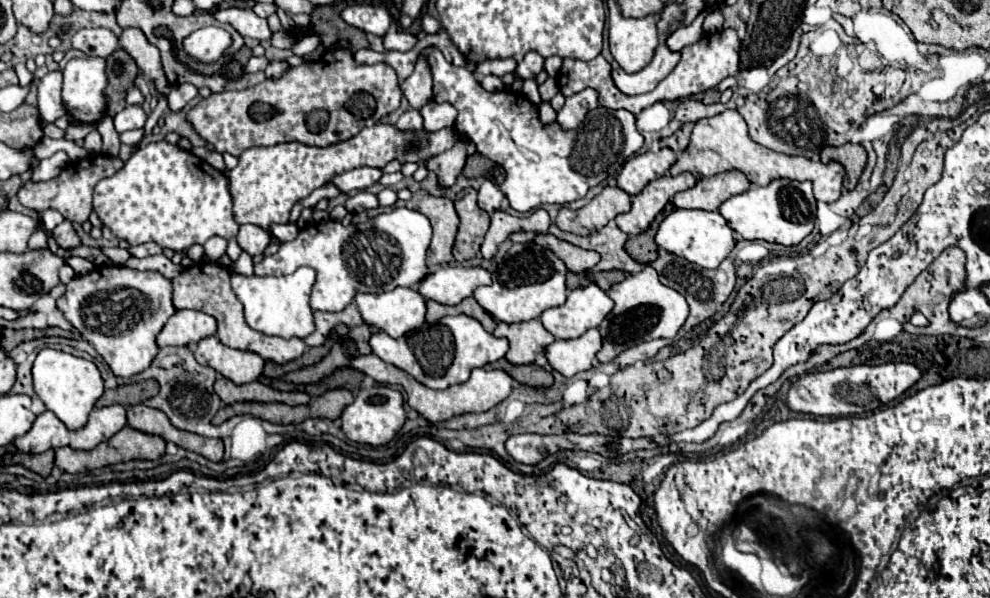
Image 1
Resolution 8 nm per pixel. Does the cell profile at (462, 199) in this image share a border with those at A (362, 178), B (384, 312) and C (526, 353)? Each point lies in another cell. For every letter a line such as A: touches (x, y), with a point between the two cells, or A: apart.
A: apart
B: apart
C: apart

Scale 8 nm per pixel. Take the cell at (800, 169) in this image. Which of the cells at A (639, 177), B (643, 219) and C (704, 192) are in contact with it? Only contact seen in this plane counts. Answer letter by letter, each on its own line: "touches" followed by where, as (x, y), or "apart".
A: touches (672, 165)
B: touches (683, 172)
C: touches (729, 170)

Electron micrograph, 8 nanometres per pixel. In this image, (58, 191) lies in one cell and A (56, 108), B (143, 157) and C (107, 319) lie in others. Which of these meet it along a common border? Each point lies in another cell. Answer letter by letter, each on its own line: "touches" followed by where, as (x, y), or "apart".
A: apart
B: touches (100, 180)
C: apart

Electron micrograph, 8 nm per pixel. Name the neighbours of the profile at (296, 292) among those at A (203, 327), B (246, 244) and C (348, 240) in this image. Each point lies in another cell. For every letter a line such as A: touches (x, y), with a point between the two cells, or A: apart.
A: apart
B: apart
C: touches (293, 272)

